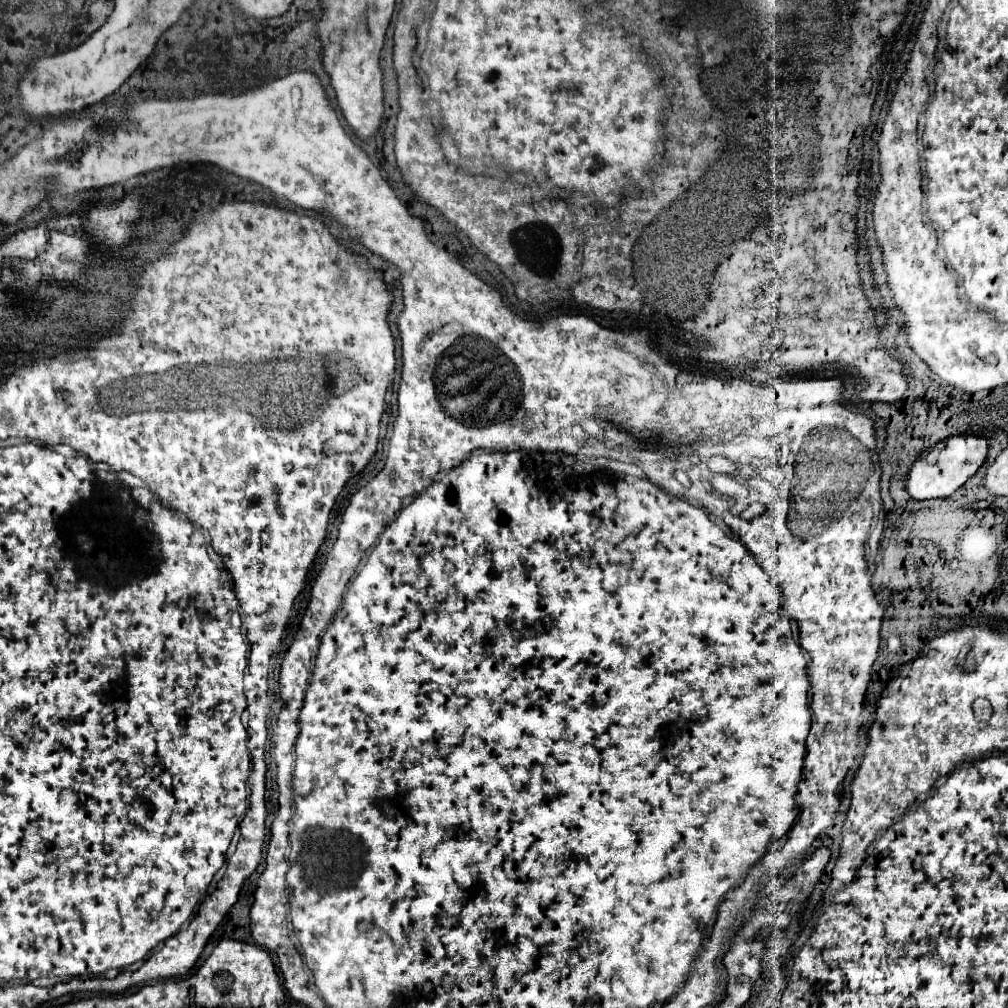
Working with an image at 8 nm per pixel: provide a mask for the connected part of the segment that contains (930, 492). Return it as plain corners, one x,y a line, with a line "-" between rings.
954,435
932,449
924,451
922,461
916,461
908,473
906,489
914,499
936,499
936,497
950,497
958,487
962,487
986,461
988,457
988,439
974,437
974,435

